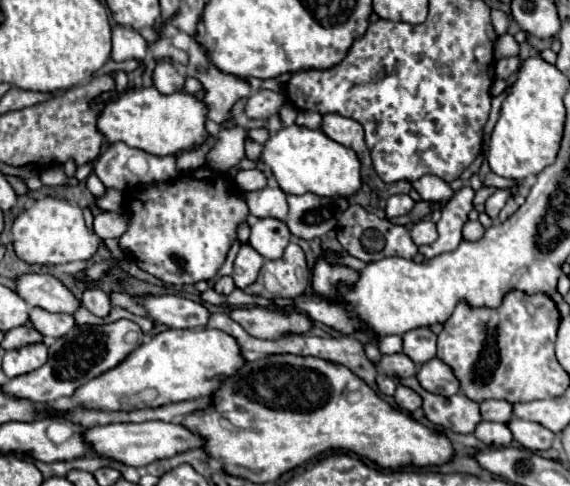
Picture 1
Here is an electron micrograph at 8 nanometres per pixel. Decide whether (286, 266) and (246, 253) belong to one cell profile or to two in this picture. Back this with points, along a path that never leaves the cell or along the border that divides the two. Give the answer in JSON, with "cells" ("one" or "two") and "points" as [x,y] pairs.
{"cells":"two","points":[[244,290],[247,287],[249,287],[249,285],[255,283],[257,277],[259,276],[261,267],[263,267],[264,262],[266,260]]}

